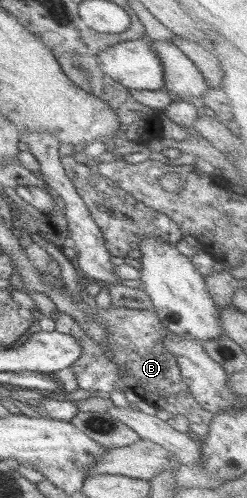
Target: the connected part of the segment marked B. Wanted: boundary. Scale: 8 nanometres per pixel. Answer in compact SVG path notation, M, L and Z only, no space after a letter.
M40 272L38 275L46 285L50 286L52 291L66 295L70 299L70 303L74 305L74 309L78 309L78 313L84 313L88 319L101 325L107 331L107 341L105 341L105 347L102 348L101 345L97 345L96 341L92 341L82 331L81 325L70 316L58 311L46 315L48 319L54 321L55 330L58 333L75 337L82 346L82 353L68 367L70 373L73 373L75 377L78 389L98 391L102 399L109 399L109 393L116 387L130 389L134 395L138 395L142 401L156 410L160 409L160 411L167 411L173 416L182 415L185 417L189 428L187 433L196 440L201 440L206 435L213 414L202 409L188 393L186 383L182 382L180 376L178 361L165 350L163 345L163 339L171 334L158 321L156 313L151 308L138 310L109 307L102 310L96 307L95 311L91 311L82 301L78 302L70 297L63 281L46 276L46 274L40 274Z

